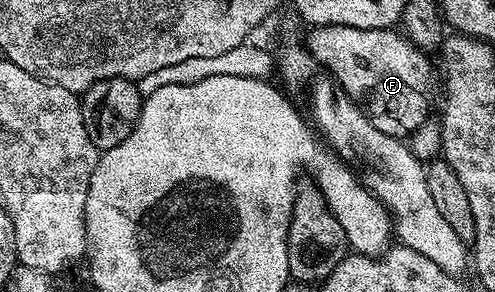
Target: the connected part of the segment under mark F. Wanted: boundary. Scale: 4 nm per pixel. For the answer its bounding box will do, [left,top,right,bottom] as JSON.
[306,24,432,138]

